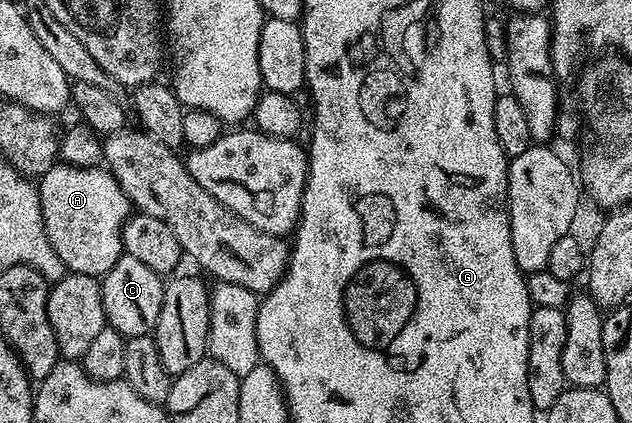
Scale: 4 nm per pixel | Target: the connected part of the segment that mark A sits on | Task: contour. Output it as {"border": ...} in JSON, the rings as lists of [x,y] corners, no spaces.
{"border":[[[60,161],[53,165],[45,175],[39,176],[38,190],[46,237],[50,245],[54,245],[54,253],[62,257],[65,268],[78,275],[103,277],[124,254],[122,232],[124,232],[124,223],[130,214],[130,204],[126,193],[120,188],[112,172],[100,165],[74,167],[68,162]]]}

